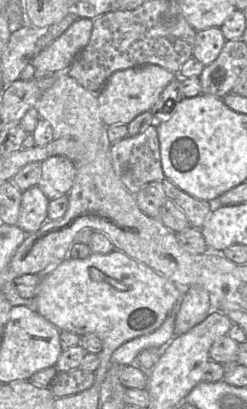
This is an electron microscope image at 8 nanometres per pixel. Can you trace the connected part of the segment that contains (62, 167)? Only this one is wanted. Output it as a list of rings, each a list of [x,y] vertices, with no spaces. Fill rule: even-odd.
[[[56,155],[41,162],[41,178],[37,186],[51,201],[67,195],[76,176],[76,167],[72,160]]]

